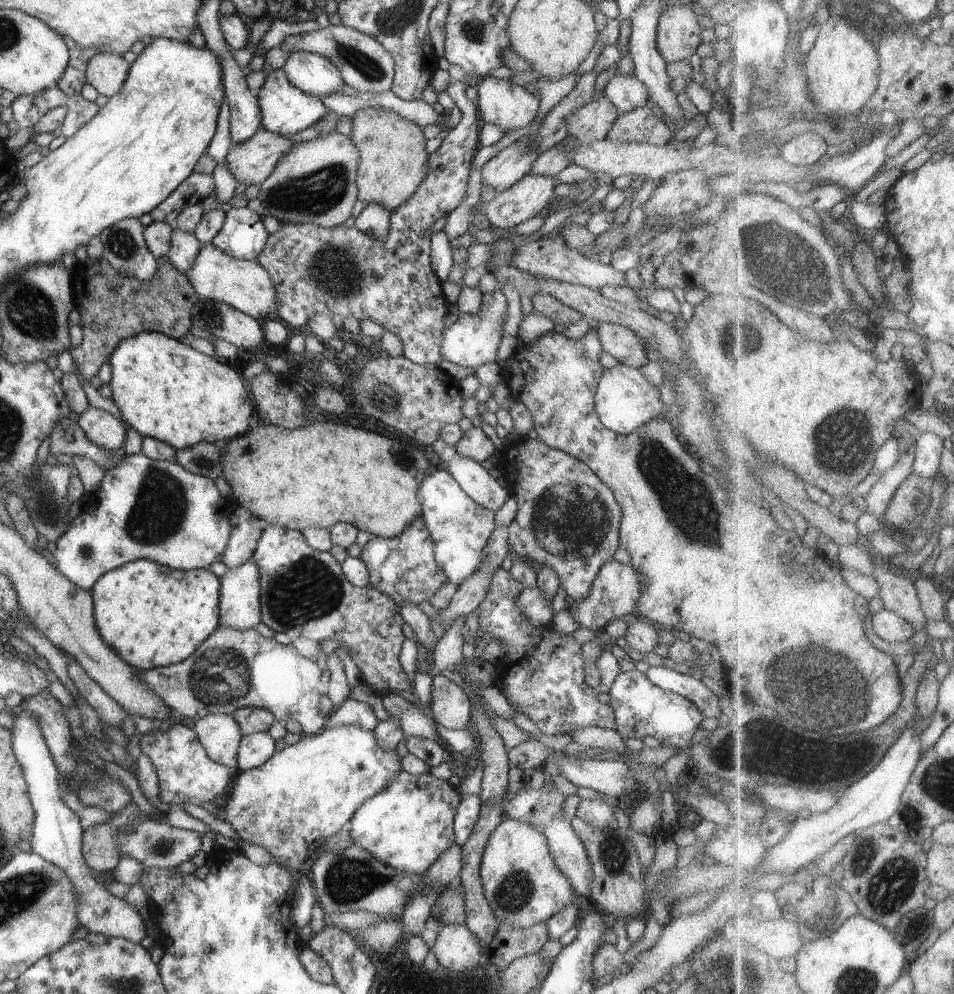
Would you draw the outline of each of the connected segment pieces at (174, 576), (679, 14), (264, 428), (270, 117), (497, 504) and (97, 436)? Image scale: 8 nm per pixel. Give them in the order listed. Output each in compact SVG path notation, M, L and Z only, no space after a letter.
M146 559L120 565L92 586L100 638L139 671L170 666L190 656L219 627L221 580L210 570L176 570Z
M693 7L664 8L656 28L656 48L666 63L689 60L694 54L704 51L701 31L697 10Z
M257 420L244 434L223 445L220 466L221 476L233 492L234 505L246 508L269 525L304 532L310 527L330 530L335 524L348 523L358 530L384 538L402 534L414 518L421 518L418 486L431 469L424 452L412 442L406 444L368 430L332 422L312 421L290 429Z
M281 68L267 75L264 84L256 91L256 95L261 112L261 128L283 137L291 138L293 134L314 126L328 114L319 98L314 98L290 84Z
M455 454L446 463L447 471L458 482L460 488L476 501L476 504L498 512L503 504L506 504L506 497L510 494L501 479L494 479L482 463L472 458L462 458Z
M89 405L76 422L82 434L100 448L116 450L122 447L126 440L128 426L118 416L113 416L102 409Z

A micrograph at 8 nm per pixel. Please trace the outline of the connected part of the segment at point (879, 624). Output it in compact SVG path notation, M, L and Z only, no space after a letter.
M882 609L873 616L875 632L885 641L892 644L908 642L914 638L916 628L896 611Z

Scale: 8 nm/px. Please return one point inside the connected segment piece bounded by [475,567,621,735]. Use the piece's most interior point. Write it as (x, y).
(543, 670)

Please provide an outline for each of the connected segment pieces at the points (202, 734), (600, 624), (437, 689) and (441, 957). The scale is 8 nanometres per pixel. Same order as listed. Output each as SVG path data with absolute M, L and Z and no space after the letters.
M209 714L199 718L193 729L210 760L230 768L232 772L239 772L237 754L243 736L230 714Z
M615 559L608 560L602 564L592 584L590 594L578 602L574 602L569 609L575 622L580 628L589 630L601 630L612 623L613 620L630 620L638 610L641 590L635 567L630 564L622 564Z
M438 673L433 677L430 710L437 724L455 730L467 730L472 724L473 706L464 690Z
M442 925L429 951L434 954L440 967L450 972L474 969L487 958L476 934L464 925Z

